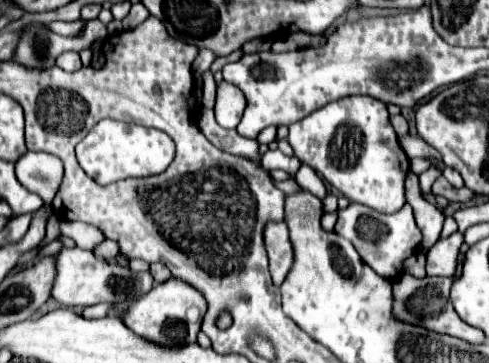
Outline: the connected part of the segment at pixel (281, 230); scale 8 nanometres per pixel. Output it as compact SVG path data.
M268 223L264 231L264 241L268 249L269 271L273 283L280 286L292 267L292 243L288 237L286 223Z

